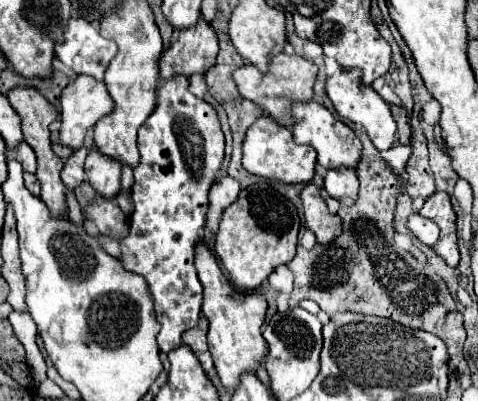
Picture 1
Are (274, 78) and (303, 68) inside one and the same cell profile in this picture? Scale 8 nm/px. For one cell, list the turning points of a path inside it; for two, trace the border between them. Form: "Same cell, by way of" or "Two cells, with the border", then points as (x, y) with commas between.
Same cell, by way of (288, 72)

